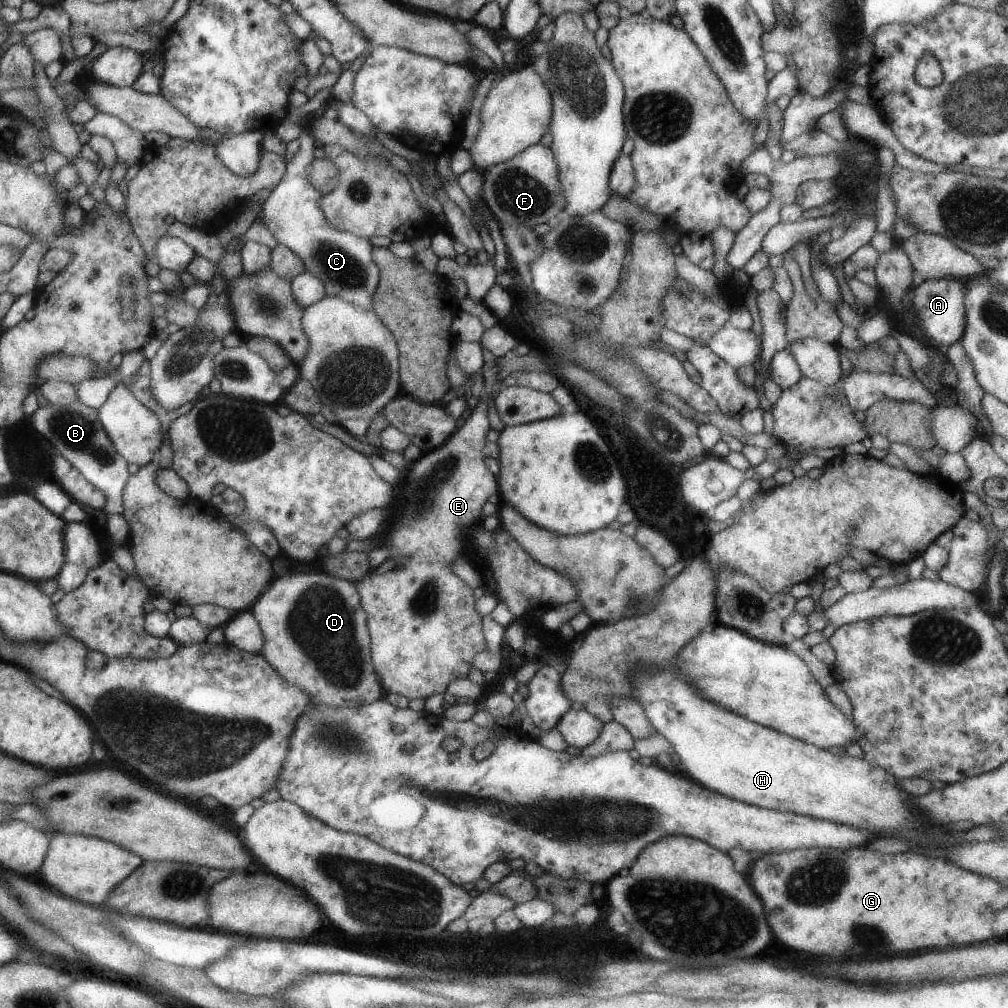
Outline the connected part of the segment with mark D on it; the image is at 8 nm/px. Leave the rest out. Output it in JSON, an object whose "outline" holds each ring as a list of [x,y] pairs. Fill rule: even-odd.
{"outline":[[[287,572],[279,578],[274,578],[266,586],[265,590],[253,602],[249,608],[250,613],[258,622],[261,634],[263,635],[263,644],[259,654],[277,671],[285,682],[300,687],[306,694],[308,702],[311,705],[331,705],[333,707],[353,707],[357,704],[367,704],[375,702],[377,699],[383,699],[384,690],[379,682],[379,677],[375,674],[370,651],[370,636],[366,627],[366,614],[361,608],[360,596],[356,586],[348,580],[340,579],[330,575],[327,572]]]}

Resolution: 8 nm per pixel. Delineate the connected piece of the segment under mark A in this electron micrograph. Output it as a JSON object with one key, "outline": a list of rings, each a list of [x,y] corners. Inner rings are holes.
{"outline":[[[944,278],[927,279],[915,288],[912,288],[912,303],[916,310],[916,323],[922,328],[922,333],[928,338],[929,344],[934,347],[943,345],[947,348],[963,334],[965,328],[965,307],[963,297],[965,296],[966,286],[964,279]]]}

